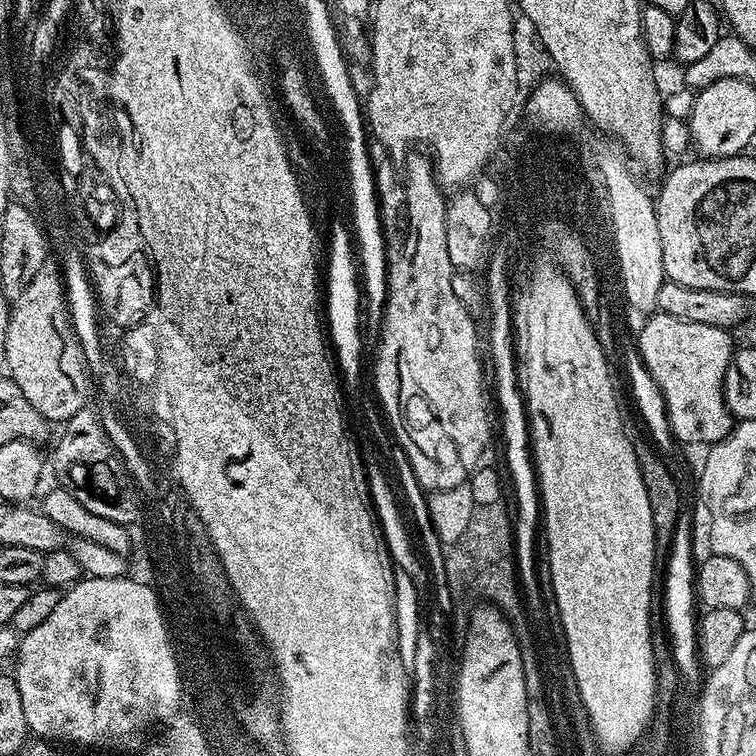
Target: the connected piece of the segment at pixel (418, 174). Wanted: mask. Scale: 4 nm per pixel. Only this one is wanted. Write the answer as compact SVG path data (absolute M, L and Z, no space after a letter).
M409 155L407 159L403 161L404 164L404 196L392 196L388 200L388 206L386 202L386 208L392 212L400 212L404 208L404 212L408 215L408 225L400 224L400 220L396 216L385 215L383 217L383 227L384 227L384 238L385 246L387 248L387 261L388 261L388 276L387 276L387 300L384 304L384 315L383 315L383 327L380 329L380 336L378 339L378 349L380 348L380 353L374 357L374 364L380 367L380 392L383 392L384 400L387 401L388 410L391 412L392 420L394 421L394 434L396 435L396 441L400 444L402 451L407 454L407 456L481 456L485 455L486 450L484 447L488 444L488 404L484 401L484 372L480 369L480 352L482 356L482 348L476 345L476 328L478 328L477 321L473 320L471 314L466 310L466 306L462 306L462 302L458 302L458 298L454 294L454 282L452 281L453 267L450 262L450 254L446 250L446 196L445 193L440 193L442 191L441 185L438 183L438 177L434 171L434 164L427 155L424 156L412 156Z

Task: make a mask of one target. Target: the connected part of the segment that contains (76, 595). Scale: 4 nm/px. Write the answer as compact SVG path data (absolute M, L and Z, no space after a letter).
M127 575L114 578L81 578L61 595L58 606L46 617L46 622L34 626L34 630L20 636L20 646L16 649L14 679L18 694L22 694L22 714L26 714L29 733L45 742L64 744L93 744L96 748L112 748L123 740L131 741L136 735L138 726L147 720L160 720L176 708L176 668L172 668L172 652L168 652L168 640L164 640L166 620L161 608L160 598L151 583L133 580Z

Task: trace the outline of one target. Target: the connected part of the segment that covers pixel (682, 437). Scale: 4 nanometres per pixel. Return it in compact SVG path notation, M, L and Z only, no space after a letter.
M659 310L653 311L645 320L648 321L640 328L638 353L643 367L647 369L664 396L672 435L684 446L687 446L686 444L711 446L726 439L734 427L734 417L724 401L724 379L734 351L734 343L732 344L731 338L728 337L729 329L706 326L702 322L682 322L682 318L674 318Z

